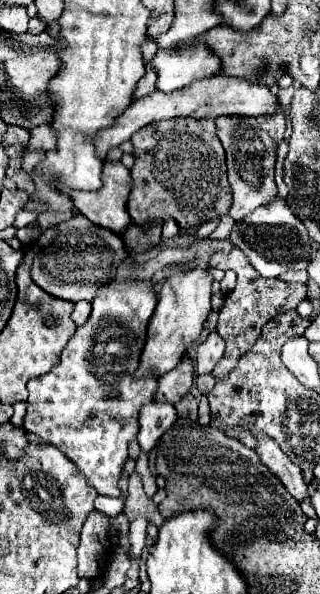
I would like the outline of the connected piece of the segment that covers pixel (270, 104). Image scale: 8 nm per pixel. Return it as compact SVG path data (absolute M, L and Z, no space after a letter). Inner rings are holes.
M212 76L208 80L198 80L192 88L184 88L184 92L160 92L156 90L150 96L138 98L132 102L124 114L118 116L116 124L102 134L96 136L96 152L100 158L106 158L108 150L120 146L122 142L130 140L130 136L154 122L190 116L190 118L218 118L218 116L262 116L262 114L276 114L280 108L278 96L270 92L264 84L254 84L244 78L230 78L230 76Z

